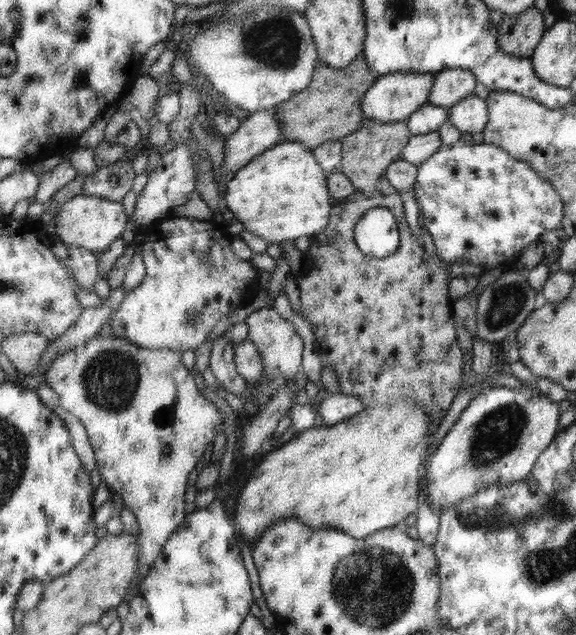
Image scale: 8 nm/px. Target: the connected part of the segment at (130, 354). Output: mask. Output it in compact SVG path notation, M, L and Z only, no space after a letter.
M97 334L85 342L77 343L71 350L58 352L46 368L44 377L46 384L59 395L61 406L83 423L101 480L107 483L113 496L121 496L123 506L128 507L137 518L138 574L126 594L125 600L129 603L150 568L162 555L167 539L186 520L187 476L195 470L197 460L203 456L207 444L213 442L217 432L224 433L222 415L216 406L201 396L191 371L181 364L180 353L165 348L139 348L131 341L113 335Z

